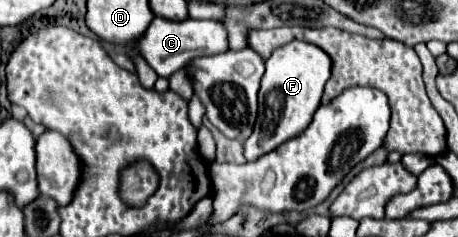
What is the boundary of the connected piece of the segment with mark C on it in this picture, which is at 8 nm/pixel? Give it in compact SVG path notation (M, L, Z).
M155 17L151 21L149 29L145 31L145 35L139 39L139 43L135 47L139 49L141 57L155 69L155 73L159 77L169 79L175 71L185 67L195 57L215 55L215 53L227 51L229 49L229 41L227 41L227 29L217 21L185 19L185 21L177 23L177 21L167 21L167 19Z

